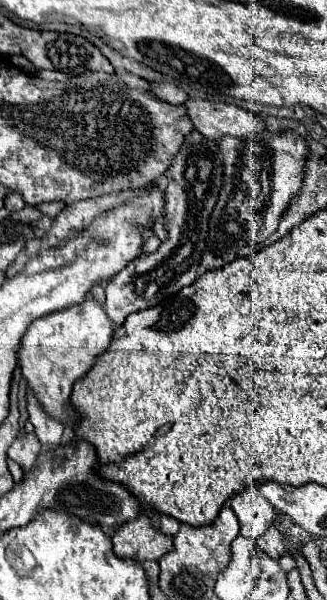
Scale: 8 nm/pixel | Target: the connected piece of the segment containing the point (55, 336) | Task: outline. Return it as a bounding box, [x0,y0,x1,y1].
[18,297,112,425]

